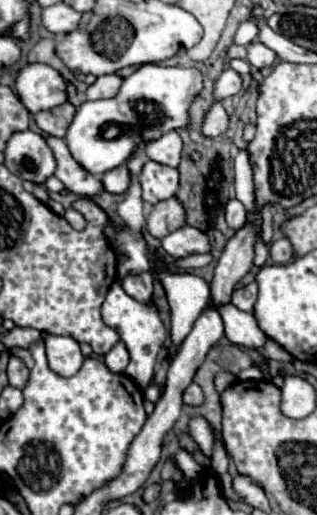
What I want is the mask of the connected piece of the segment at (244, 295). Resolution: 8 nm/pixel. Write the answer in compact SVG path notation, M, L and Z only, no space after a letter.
M251 281L249 285L235 289L233 295L231 295L231 303L233 303L235 307L251 313L251 311L253 311L253 305L255 305L255 301L257 301L257 289L259 289L259 287L257 287L257 281Z

